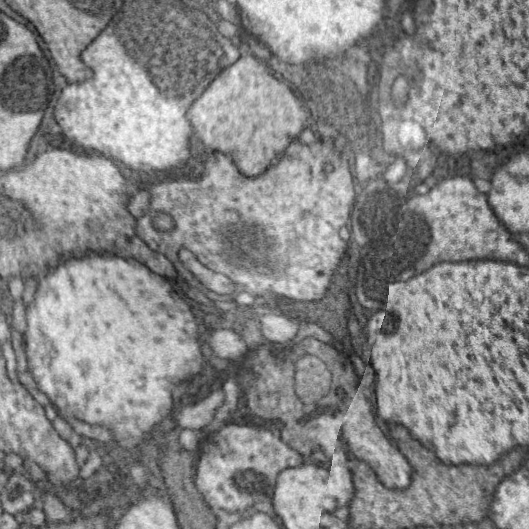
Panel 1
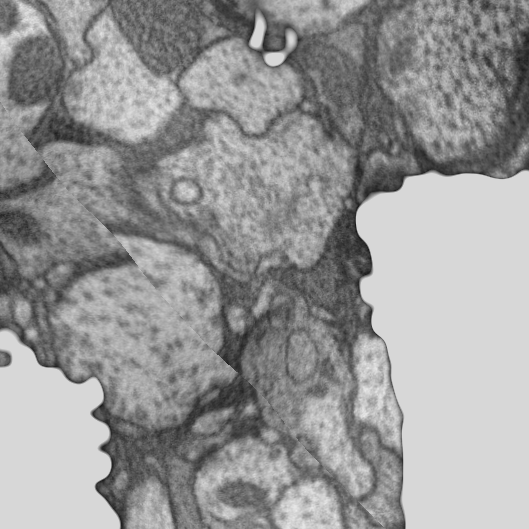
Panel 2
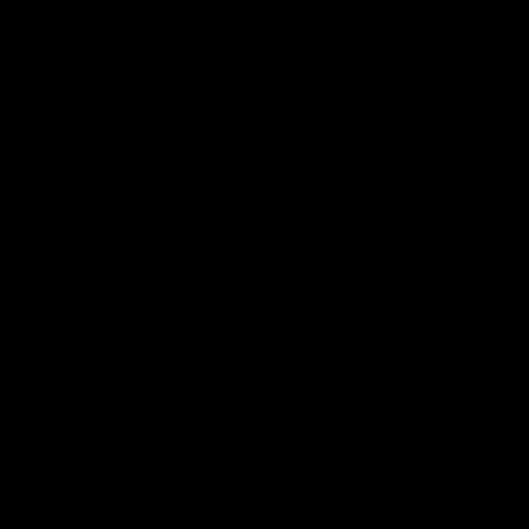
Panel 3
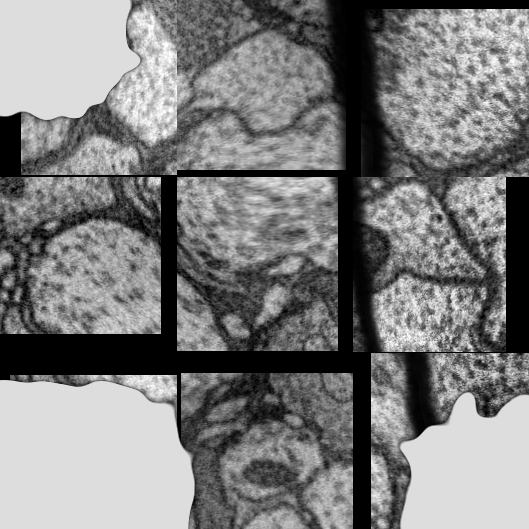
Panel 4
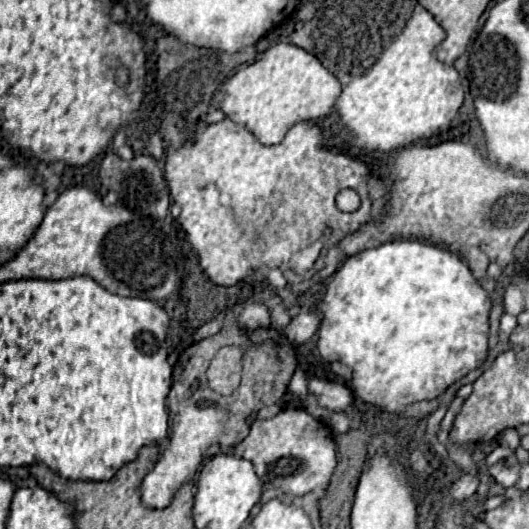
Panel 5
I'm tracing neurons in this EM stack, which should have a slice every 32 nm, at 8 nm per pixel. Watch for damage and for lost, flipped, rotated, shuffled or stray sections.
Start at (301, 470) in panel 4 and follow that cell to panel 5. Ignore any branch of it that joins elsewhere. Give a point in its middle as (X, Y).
(292, 451)

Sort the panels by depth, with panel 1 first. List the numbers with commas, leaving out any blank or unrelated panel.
1, 5, 2, 4

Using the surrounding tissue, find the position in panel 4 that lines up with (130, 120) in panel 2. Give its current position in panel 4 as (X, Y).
(158, 120)

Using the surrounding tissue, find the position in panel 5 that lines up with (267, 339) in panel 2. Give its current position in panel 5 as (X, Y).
(268, 349)

